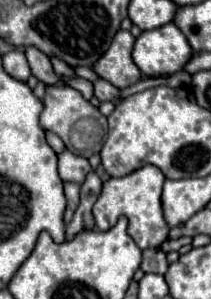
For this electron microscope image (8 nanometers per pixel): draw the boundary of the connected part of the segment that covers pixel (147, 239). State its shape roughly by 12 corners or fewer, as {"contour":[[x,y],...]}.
{"contour":[[144,165],[104,181],[92,209],[108,231],[120,215],[140,249],[160,247],[164,175]]}

